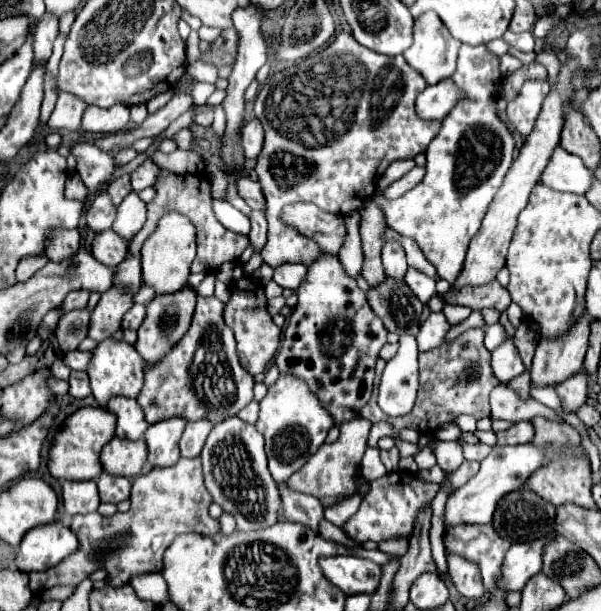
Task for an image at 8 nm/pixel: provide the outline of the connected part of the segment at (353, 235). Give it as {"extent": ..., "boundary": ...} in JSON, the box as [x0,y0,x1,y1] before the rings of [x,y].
{"extent":[338,213,364,279],"boundary":[[[352,213],[352,215],[346,217],[348,237],[346,237],[344,245],[342,245],[342,251],[338,253],[338,259],[340,259],[346,275],[350,275],[352,279],[358,279],[358,275],[362,271],[362,263],[364,263],[360,235],[358,235],[358,221],[360,221],[358,213]]]}

